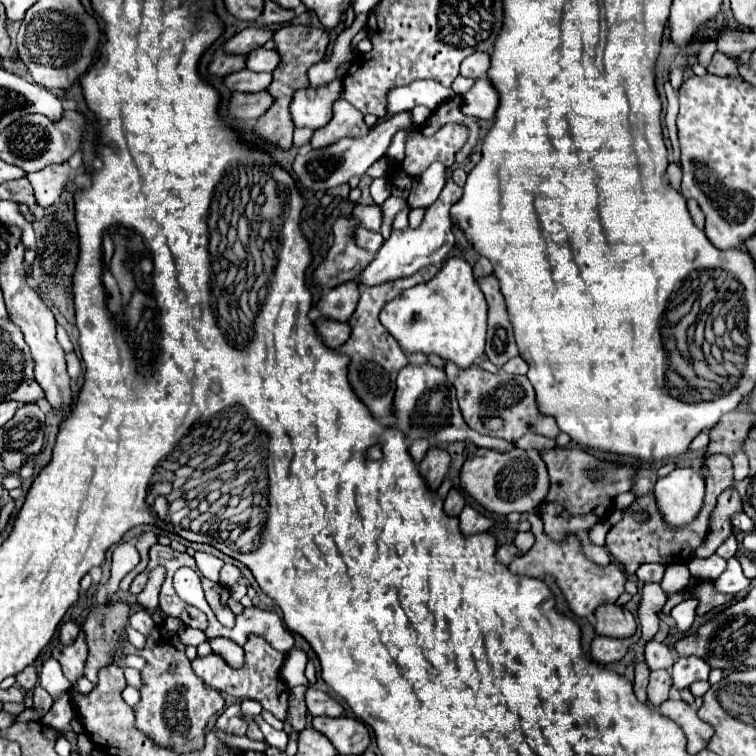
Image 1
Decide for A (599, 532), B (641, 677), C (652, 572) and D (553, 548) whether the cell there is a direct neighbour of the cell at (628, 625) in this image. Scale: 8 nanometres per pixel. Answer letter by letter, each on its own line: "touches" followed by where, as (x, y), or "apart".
A: apart
B: apart
C: apart
D: touches (600, 604)

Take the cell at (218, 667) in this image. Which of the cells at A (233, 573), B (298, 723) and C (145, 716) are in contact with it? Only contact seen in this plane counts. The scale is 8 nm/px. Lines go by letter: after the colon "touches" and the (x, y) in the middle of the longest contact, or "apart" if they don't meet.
A: apart
B: touches (289, 703)
C: touches (210, 686)

